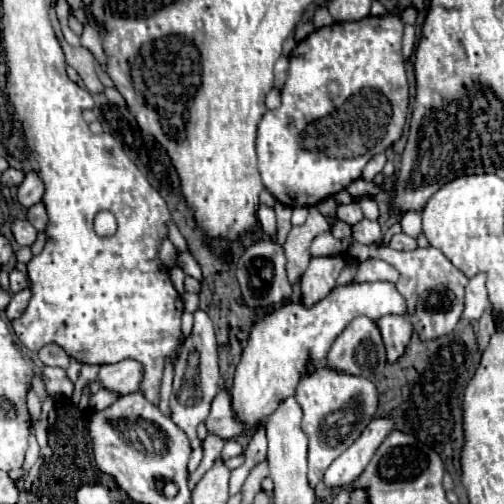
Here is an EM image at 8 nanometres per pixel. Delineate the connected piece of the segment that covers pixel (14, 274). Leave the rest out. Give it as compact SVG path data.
M13 269L13 271L11 271L11 285L9 285L9 289L15 293L15 291L25 289L27 285L29 285L27 275L25 275L25 273L21 273L19 269Z

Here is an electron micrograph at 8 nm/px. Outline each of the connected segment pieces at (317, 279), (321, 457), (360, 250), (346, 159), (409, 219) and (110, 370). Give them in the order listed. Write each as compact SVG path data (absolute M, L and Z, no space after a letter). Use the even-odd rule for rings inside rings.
M343 255L311 257L307 271L301 277L301 299L305 305L313 305L323 299L337 283L339 273L347 265Z
M321 365L309 375L303 375L299 379L295 399L299 401L303 409L303 433L309 439L309 471L307 479L311 487L317 487L317 483L323 479L323 473L327 467L349 447L355 443L355 439L363 433L367 423L373 419L377 405L379 405L379 391L373 381L359 375L345 375L337 369L331 369L327 365ZM341 411L345 423L325 423L327 417Z
M353 239L341 241L344 251L359 261L369 258L379 258L391 263L399 271L397 289L407 301L407 319L421 335L423 341L447 335L455 329L463 315L463 295L467 277L453 267L453 263L435 247L415 249L415 251L395 251L391 247L376 247L375 245L361 245Z
M383 15L383 17L365 17L359 21L347 21L347 23L333 23L329 27L315 29L307 39L299 41L297 47L293 49L289 57L289 73L287 81L281 89L281 107L275 111L267 111L257 127L257 161L259 161L259 171L261 179L267 187L267 191L283 205L287 207L311 207L319 205L323 199L339 193L345 189L349 183L357 181L361 177L363 167L373 159L375 155L387 151L393 143L399 141L405 119L407 119L407 103L409 103L409 81L405 73L405 63L403 63L403 53L401 53L401 39L403 39L403 23L395 15Z
M413 211L405 213L403 219L401 219L401 229L405 233L413 235L413 237L419 237L419 233L421 233L421 215L419 213L413 213Z
M125 359L113 365L103 365L97 379L105 389L115 391L119 395L127 395L139 391L139 385L143 381L143 365L133 359Z

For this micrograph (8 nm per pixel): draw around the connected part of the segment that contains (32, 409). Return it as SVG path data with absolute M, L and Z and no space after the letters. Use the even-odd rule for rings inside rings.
M31 389L27 395L27 405L29 405L29 413L31 413L31 421L37 423L41 419L41 399L37 397L37 393Z

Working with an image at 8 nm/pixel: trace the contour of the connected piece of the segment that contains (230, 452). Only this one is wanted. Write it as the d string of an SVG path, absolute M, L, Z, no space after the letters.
M229 440L226 441L224 444L224 447L221 452L221 458L227 460L229 458L241 454L242 452L243 452L243 447L239 443L233 440Z

